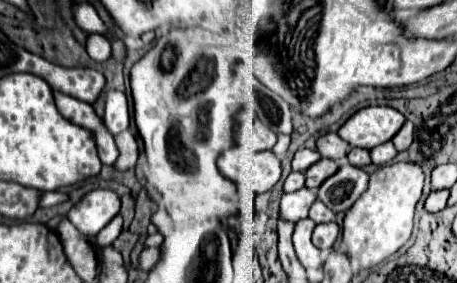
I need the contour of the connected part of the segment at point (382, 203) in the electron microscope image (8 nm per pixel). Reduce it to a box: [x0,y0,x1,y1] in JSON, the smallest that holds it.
[342,163,424,267]

